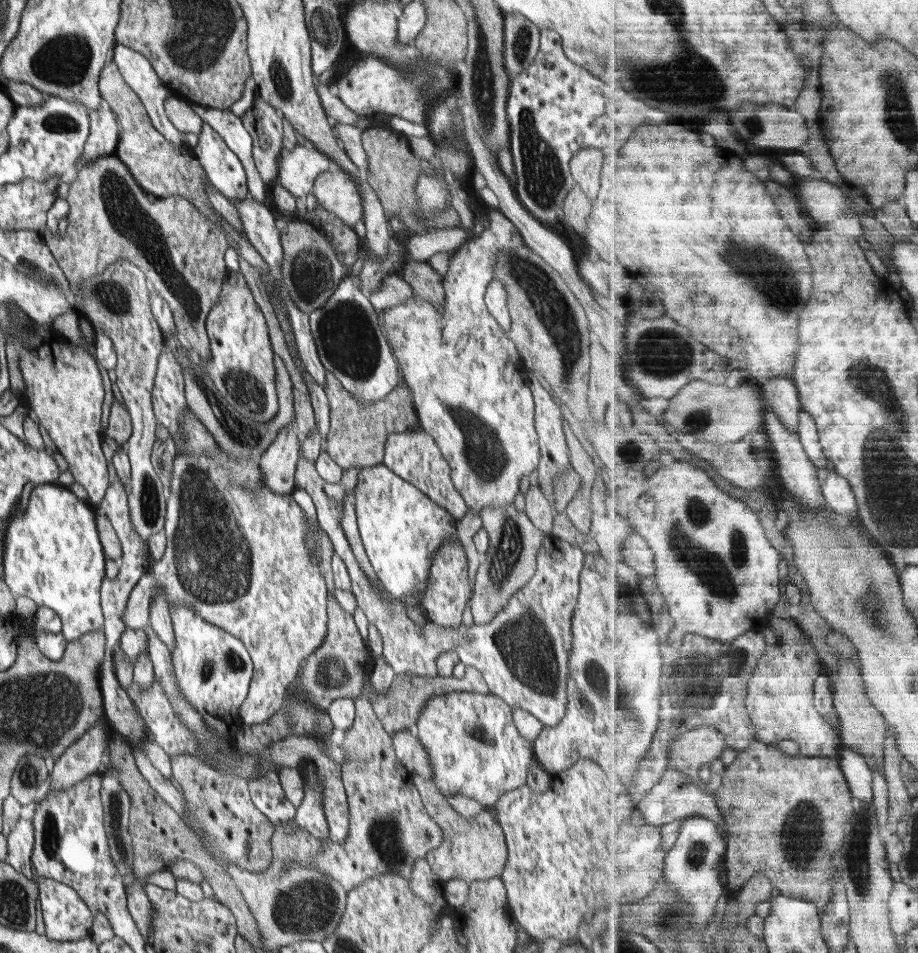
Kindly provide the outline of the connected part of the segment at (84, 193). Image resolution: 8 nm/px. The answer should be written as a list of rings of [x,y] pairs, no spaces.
[[[115,154],[83,165],[66,200],[69,204],[66,235],[63,238],[52,235],[48,228],[43,235],[76,295],[76,305],[82,305],[82,292],[76,292],[82,279],[90,279],[110,263],[126,259],[142,269],[148,286],[170,305],[176,332],[184,335],[192,352],[200,360],[210,361],[205,321],[218,301],[227,271],[225,255],[229,244],[224,233],[182,195],[153,199]]]

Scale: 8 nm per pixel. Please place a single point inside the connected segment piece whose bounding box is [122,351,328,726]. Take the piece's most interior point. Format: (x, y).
(237, 558)

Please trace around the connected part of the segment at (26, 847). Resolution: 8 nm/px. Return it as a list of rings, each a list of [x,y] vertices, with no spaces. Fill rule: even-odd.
[[[29,807],[23,808],[23,814],[12,826],[12,832],[8,834],[8,856],[5,859],[12,869],[33,881],[31,854],[35,844],[34,830],[31,824],[32,812]]]

